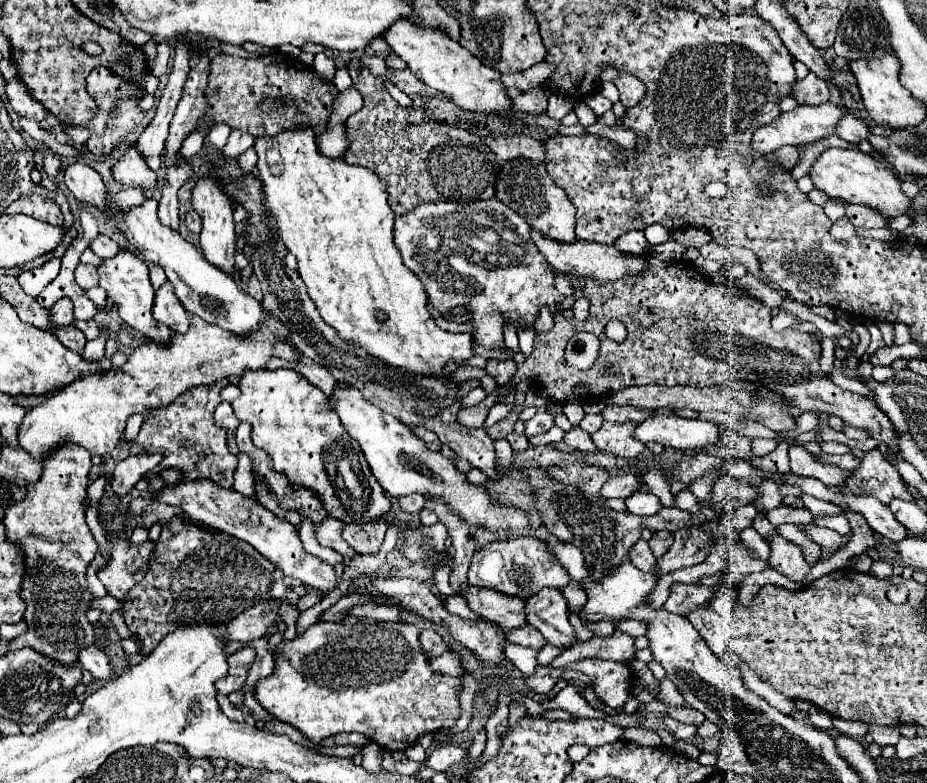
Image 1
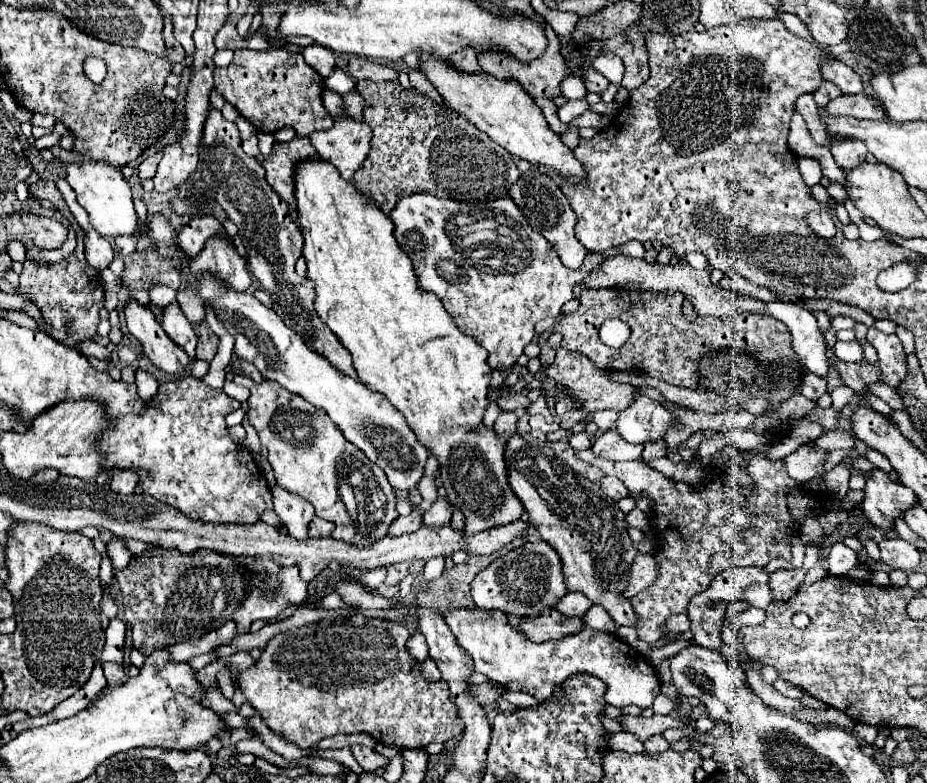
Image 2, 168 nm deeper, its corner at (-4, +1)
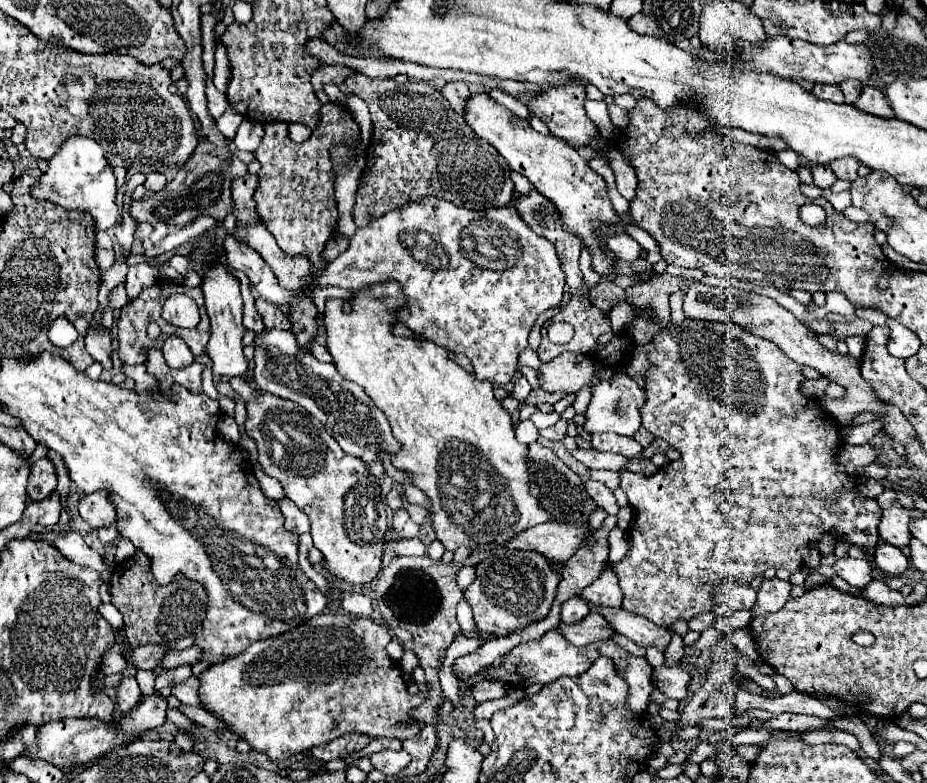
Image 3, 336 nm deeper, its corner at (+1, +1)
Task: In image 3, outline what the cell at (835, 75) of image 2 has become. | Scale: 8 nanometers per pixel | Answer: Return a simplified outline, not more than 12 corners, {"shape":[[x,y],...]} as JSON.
{"shape":[[856,80],[840,84],[844,103],[853,105],[860,95],[862,84]]}

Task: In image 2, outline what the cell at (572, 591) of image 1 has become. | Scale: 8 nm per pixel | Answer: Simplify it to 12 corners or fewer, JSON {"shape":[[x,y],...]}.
{"shape":[[591,606],[581,620],[593,630],[611,632],[613,618]]}

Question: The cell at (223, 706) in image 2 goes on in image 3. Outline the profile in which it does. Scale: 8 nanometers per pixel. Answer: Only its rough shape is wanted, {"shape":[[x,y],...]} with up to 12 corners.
{"shape":[[196,676],[172,684],[172,694],[190,706],[200,706],[196,698],[200,682]]}

